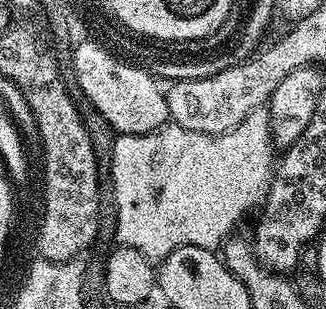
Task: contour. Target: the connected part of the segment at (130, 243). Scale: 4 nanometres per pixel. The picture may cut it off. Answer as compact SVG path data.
M264 106L254 109L247 114L232 131L223 132L221 135L208 135L207 133L195 133L191 129L183 129L180 125L170 122L157 131L152 131L146 135L117 135L113 143L113 164L109 171L113 174L113 203L117 206L117 240L123 247L134 247L143 253L150 261L160 261L166 259L175 249L195 245L196 247L207 247L217 249L234 234L233 226L241 219L241 214L248 207L256 208L264 204L265 196L269 193L269 184L273 181L275 170L275 148L273 146L273 128L271 126L271 116Z

